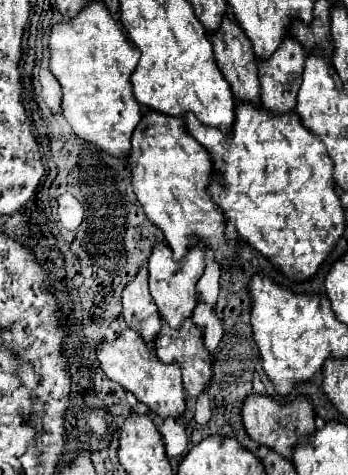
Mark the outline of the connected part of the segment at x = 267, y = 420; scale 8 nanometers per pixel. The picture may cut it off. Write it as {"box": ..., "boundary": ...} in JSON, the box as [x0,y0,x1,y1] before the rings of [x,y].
{"box":[241,394,315,458],"boundary":[[[249,394],[241,408],[243,424],[247,434],[257,440],[259,444],[265,444],[273,448],[277,454],[291,458],[291,448],[295,446],[295,440],[301,434],[311,434],[315,430],[315,414],[313,414],[313,402],[305,396],[297,396],[291,400],[277,400],[267,394]]]}

